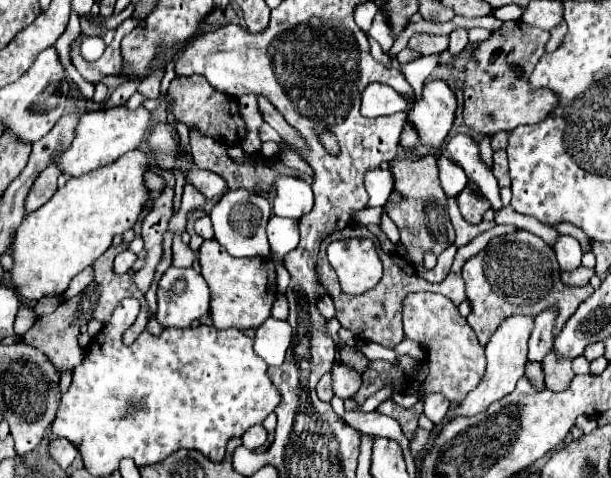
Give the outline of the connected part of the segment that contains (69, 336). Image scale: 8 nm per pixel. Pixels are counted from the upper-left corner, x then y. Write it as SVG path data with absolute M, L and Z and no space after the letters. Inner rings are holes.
M120 243L118 247L112 245L98 261L92 263L92 269L94 269L94 279L92 279L92 283L90 283L82 293L78 293L76 297L64 299L64 301L60 303L60 307L58 307L54 313L38 317L38 321L36 321L36 323L28 329L28 333L24 335L24 341L26 341L28 345L34 345L34 347L42 349L42 351L54 361L56 369L58 369L60 373L74 369L74 367L82 361L82 357L84 357L84 353L82 353L82 349L78 347L78 341L76 341L76 339L78 339L78 333L80 333L80 325L82 325L82 323L88 323L90 319L100 319L102 323L110 321L110 313L114 311L114 305L118 305L118 301L122 301L122 299L126 299L126 297L134 297L134 299L138 299L140 305L142 305L142 311L140 311L136 323L124 333L124 341L126 341L126 343L132 343L132 341L138 337L138 333L144 331L146 321L148 321L148 317L150 317L150 309L148 309L148 305L146 305L144 295L136 289L136 285L134 285L134 281L132 281L130 275L118 275L118 273L112 271L114 257L116 257L118 253L122 253L122 251L126 251L126 249L128 249L128 243Z

